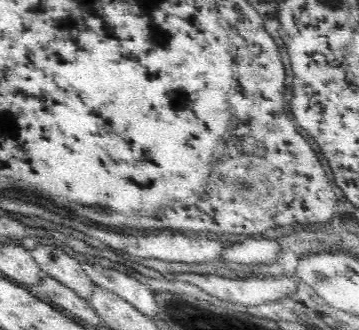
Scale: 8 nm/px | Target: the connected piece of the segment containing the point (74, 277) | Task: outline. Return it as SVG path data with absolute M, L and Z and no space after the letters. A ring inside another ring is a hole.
M37 246L30 254L45 276L59 281L63 287L71 288L80 298L90 302L95 285L77 260L49 246Z

